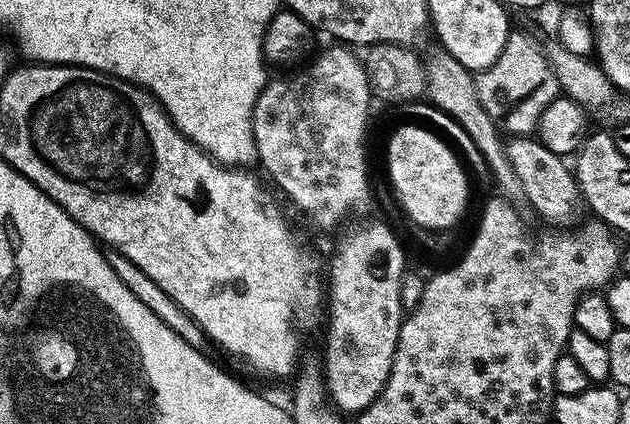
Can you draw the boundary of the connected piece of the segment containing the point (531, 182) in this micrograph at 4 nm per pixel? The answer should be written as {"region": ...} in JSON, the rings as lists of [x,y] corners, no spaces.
{"region":[[[511,137],[506,140],[509,165],[517,173],[517,181],[523,186],[522,198],[545,219],[567,219],[581,207],[579,184],[564,156],[545,149],[535,137]]]}

